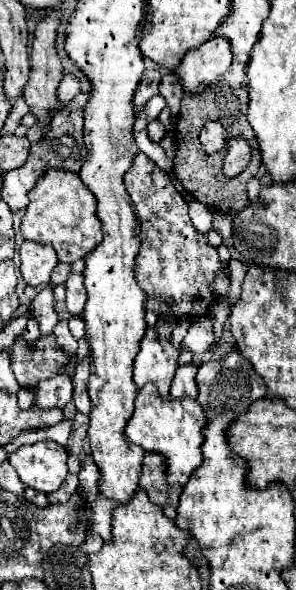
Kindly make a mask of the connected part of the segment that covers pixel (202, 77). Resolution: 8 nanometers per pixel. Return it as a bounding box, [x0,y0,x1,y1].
[176,35,232,93]

